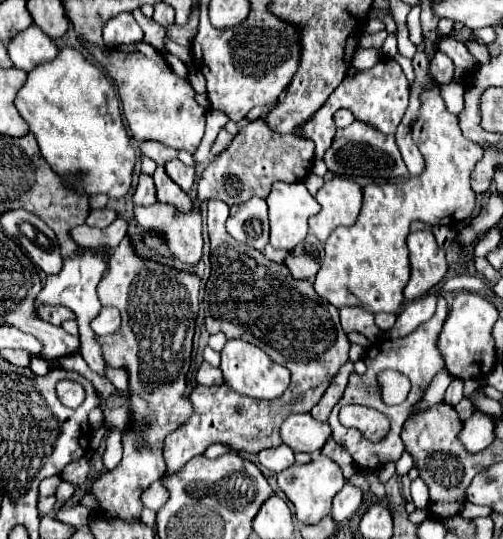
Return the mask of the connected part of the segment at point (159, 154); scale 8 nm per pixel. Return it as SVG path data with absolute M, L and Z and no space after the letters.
M145 141L145 143L139 145L139 149L141 149L141 153L145 157L153 159L157 165L165 165L167 161L171 161L171 159L177 157L175 149L169 149L163 143L155 143L155 141Z

